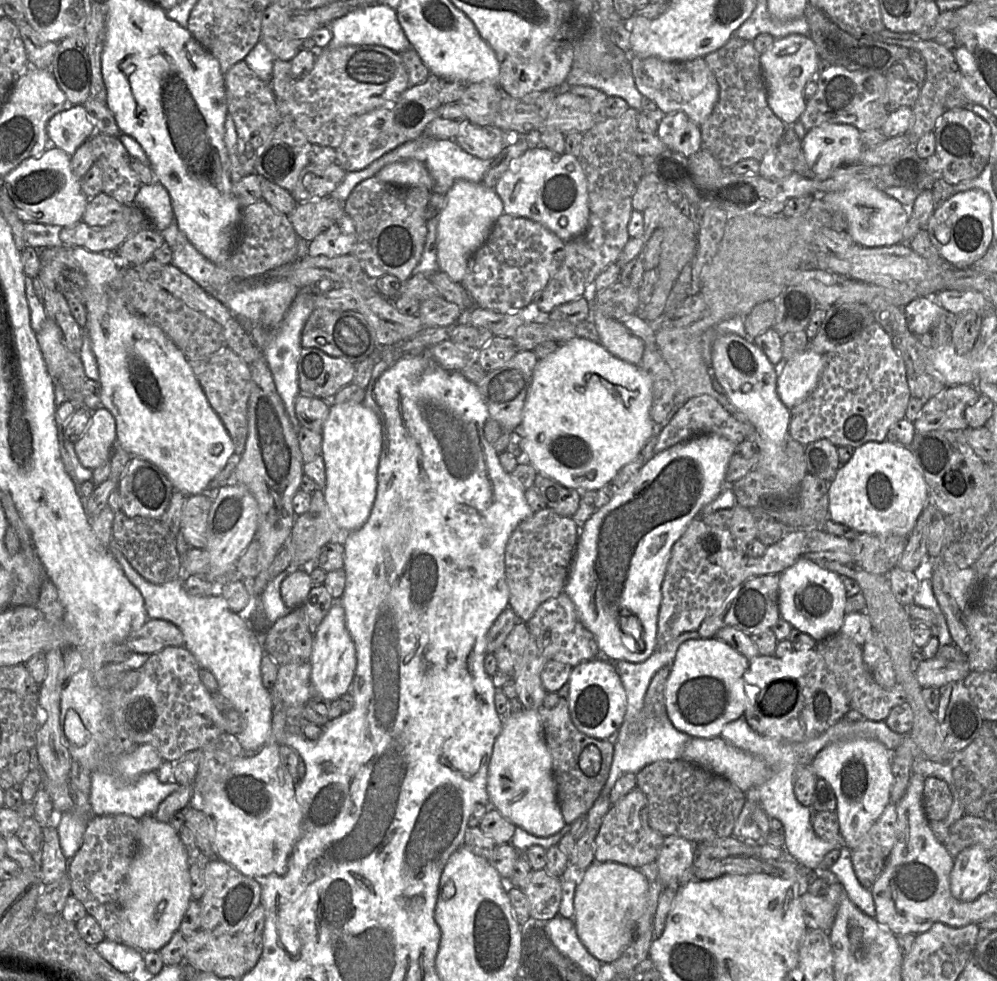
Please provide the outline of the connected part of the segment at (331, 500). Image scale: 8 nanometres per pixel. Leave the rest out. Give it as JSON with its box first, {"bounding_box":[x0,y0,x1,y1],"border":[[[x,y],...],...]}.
{"bounding_box":[322,403,383,531],"border":[[[363,403],[332,404],[322,430],[322,456],[326,469],[324,496],[337,524],[346,531],[361,528],[369,518],[376,494],[383,448],[379,416]]]}

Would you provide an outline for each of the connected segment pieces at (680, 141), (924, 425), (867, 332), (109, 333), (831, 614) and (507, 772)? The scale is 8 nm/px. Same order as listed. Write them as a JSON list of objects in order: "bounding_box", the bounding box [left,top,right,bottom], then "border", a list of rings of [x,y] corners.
[{"bounding_box":[657,112,702,157],"border":[[[684,112],[661,116],[657,135],[667,148],[686,157],[702,148],[700,127]]]},{"bounding_box":[913,385,981,433],"border":[[[946,385],[945,388],[925,401],[925,404],[913,422],[916,433],[933,430],[965,430],[967,407],[975,404],[981,393],[973,385]]]},{"bounding_box":[789,322,911,448],"border":[[[872,322],[866,328],[864,328],[859,334],[854,336],[849,341],[837,346],[832,351],[829,351],[824,355],[824,367],[821,372],[819,381],[811,393],[799,404],[790,409],[790,423],[789,423],[789,437],[798,441],[803,446],[809,443],[815,442],[819,439],[828,439],[830,442],[838,446],[852,446],[857,448],[862,444],[869,441],[881,442],[885,441],[887,433],[890,427],[897,421],[905,418],[906,409],[909,399],[911,397],[908,377],[906,372],[906,366],[903,358],[894,347],[891,336],[885,331],[885,329],[878,323]]]},{"bounding_box":[72,247,235,496],"border":[[[72,247],[72,249],[73,255],[89,283],[89,298],[84,303],[87,311],[87,323],[83,330],[90,338],[91,348],[97,361],[103,408],[109,410],[116,421],[117,443],[130,453],[132,457],[145,459],[158,466],[168,476],[174,486],[174,490],[180,491],[188,496],[207,493],[211,481],[226,466],[229,458],[234,454],[235,448],[221,419],[209,404],[193,372],[190,361],[161,329],[137,316],[131,315],[121,303],[113,303],[112,298],[109,298],[109,284],[118,277],[119,270],[123,267],[116,258],[115,253],[92,252],[82,247]]]},{"bounding_box":[780,558,846,643],"border":[[[800,558],[780,574],[780,617],[793,628],[809,634],[818,643],[840,632],[846,616],[846,590],[842,577],[820,567],[815,561]]]},{"bounding_box":[487,709,566,837],"border":[[[523,709],[513,716],[503,716],[503,728],[494,748],[487,776],[487,792],[490,807],[497,809],[502,816],[538,837],[549,837],[560,832],[566,825],[557,798],[556,783],[552,770],[552,757],[545,742],[543,725],[538,710]]]}]

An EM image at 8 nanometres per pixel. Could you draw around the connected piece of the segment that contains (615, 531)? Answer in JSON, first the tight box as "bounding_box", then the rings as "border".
{"bounding_box":[564,434,736,663],"border":[[[715,434],[700,435],[683,443],[672,446],[662,452],[656,453],[646,462],[639,474],[632,481],[615,492],[611,501],[596,510],[585,522],[580,530],[575,553],[570,565],[564,592],[572,600],[579,618],[584,626],[593,633],[598,643],[600,653],[612,661],[628,661],[639,663],[647,660],[657,649],[658,615],[662,601],[662,584],[671,558],[672,548],[677,540],[684,534],[689,524],[699,517],[701,510],[715,500],[726,484],[726,472],[736,444]]]}

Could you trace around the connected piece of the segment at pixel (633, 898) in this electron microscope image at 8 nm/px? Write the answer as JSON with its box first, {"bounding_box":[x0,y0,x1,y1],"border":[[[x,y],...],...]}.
{"bounding_box":[573,862,648,962],"border":[[[594,862],[580,874],[574,896],[573,920],[579,939],[601,962],[614,962],[635,939],[647,901],[648,882],[638,869],[616,862]]]}

